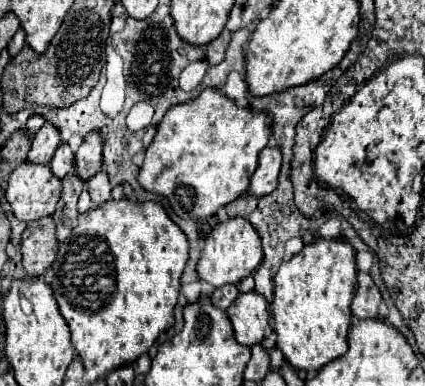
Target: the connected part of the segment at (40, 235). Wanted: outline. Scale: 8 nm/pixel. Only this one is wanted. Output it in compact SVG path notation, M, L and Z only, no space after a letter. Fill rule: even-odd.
M51 216L29 222L23 232L21 254L27 278L43 276L43 272L55 262L59 240L55 236L55 222Z

